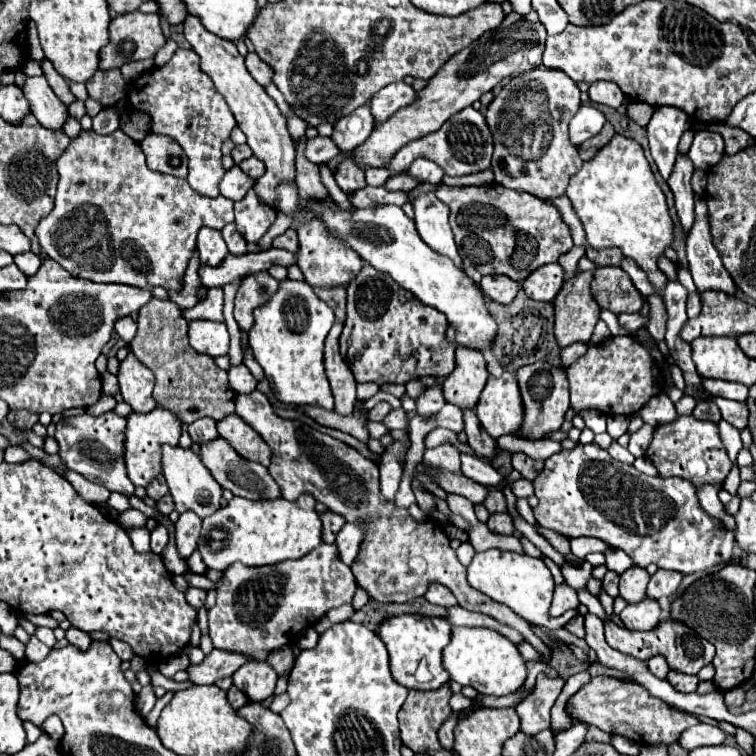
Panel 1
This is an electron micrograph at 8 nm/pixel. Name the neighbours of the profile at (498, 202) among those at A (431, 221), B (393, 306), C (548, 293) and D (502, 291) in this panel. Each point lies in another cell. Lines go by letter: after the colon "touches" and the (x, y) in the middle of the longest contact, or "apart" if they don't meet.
A: touches (450, 225)
B: apart
C: touches (536, 269)
D: touches (504, 275)

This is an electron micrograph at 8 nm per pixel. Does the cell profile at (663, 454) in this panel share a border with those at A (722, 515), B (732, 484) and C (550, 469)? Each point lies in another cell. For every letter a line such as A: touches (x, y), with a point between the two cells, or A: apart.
A: touches (709, 484)
B: touches (727, 475)
C: touches (680, 477)

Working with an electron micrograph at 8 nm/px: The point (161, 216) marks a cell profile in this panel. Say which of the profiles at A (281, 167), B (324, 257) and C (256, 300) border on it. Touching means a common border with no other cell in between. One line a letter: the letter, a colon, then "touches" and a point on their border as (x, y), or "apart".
A: apart
B: apart
C: apart

